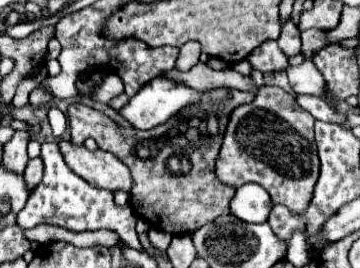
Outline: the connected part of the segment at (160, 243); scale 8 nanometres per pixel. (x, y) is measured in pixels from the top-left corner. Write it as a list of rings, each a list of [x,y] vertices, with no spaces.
[[[151,228],[151,244],[161,251],[166,251],[169,247],[173,235],[165,231]]]

